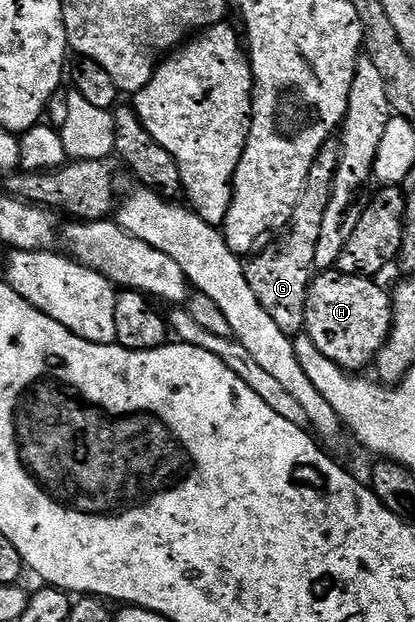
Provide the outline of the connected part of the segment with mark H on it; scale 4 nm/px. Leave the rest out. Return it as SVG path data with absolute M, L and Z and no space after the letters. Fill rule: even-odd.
M333 269L319 272L308 284L303 334L308 335L310 341L314 341L316 348L325 357L349 373L363 372L360 371L363 367L371 368L376 356L384 348L388 334L392 332L392 296L376 283L379 282L375 278L363 279L360 275L342 275Z

